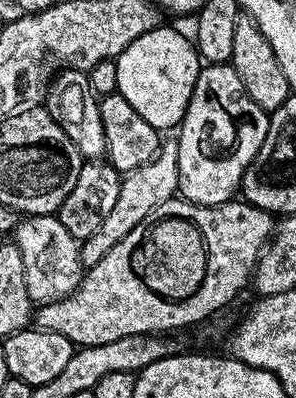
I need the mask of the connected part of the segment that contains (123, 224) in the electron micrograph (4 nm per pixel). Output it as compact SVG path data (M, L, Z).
M164 140L160 144L159 152L149 163L137 167L122 178L113 211L109 211L105 223L101 223L101 227L97 227L97 231L93 231L93 235L82 242L84 266L90 267L101 263L101 259L105 259L105 255L109 255L109 251L113 251L113 247L117 247L117 243L121 243L121 239L125 239L125 235L129 235L129 231L133 231L133 227L137 227L137 223L141 223L141 219L145 219L145 215L153 211L153 207L172 200L179 193L178 154L178 140Z

